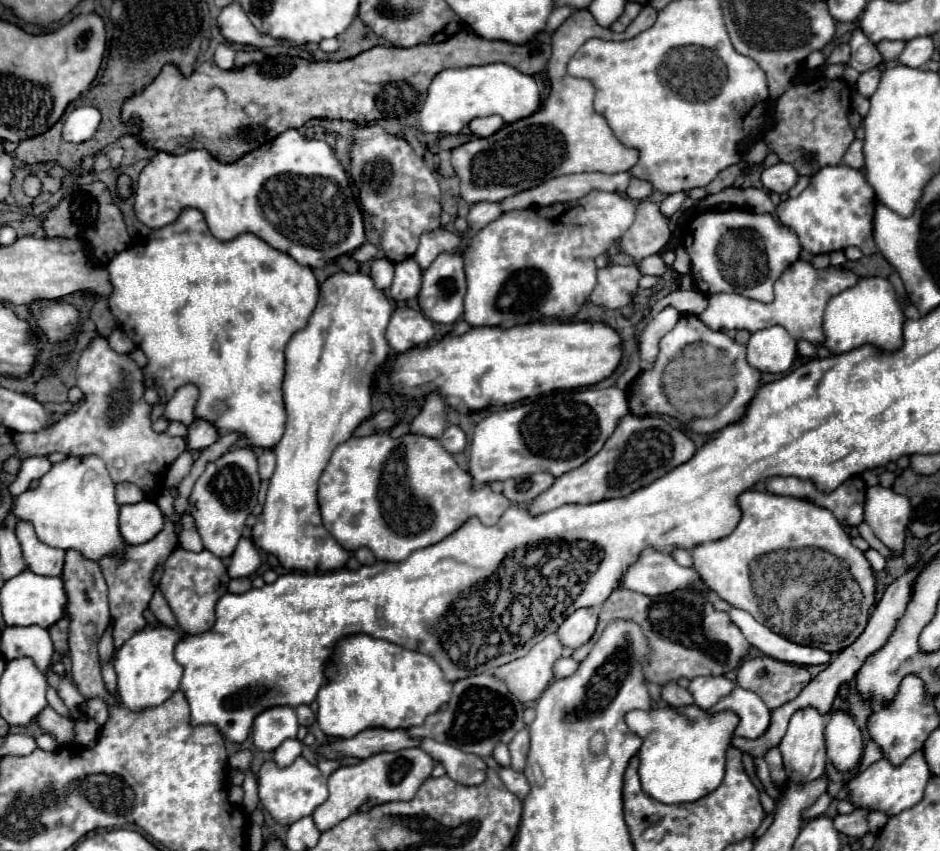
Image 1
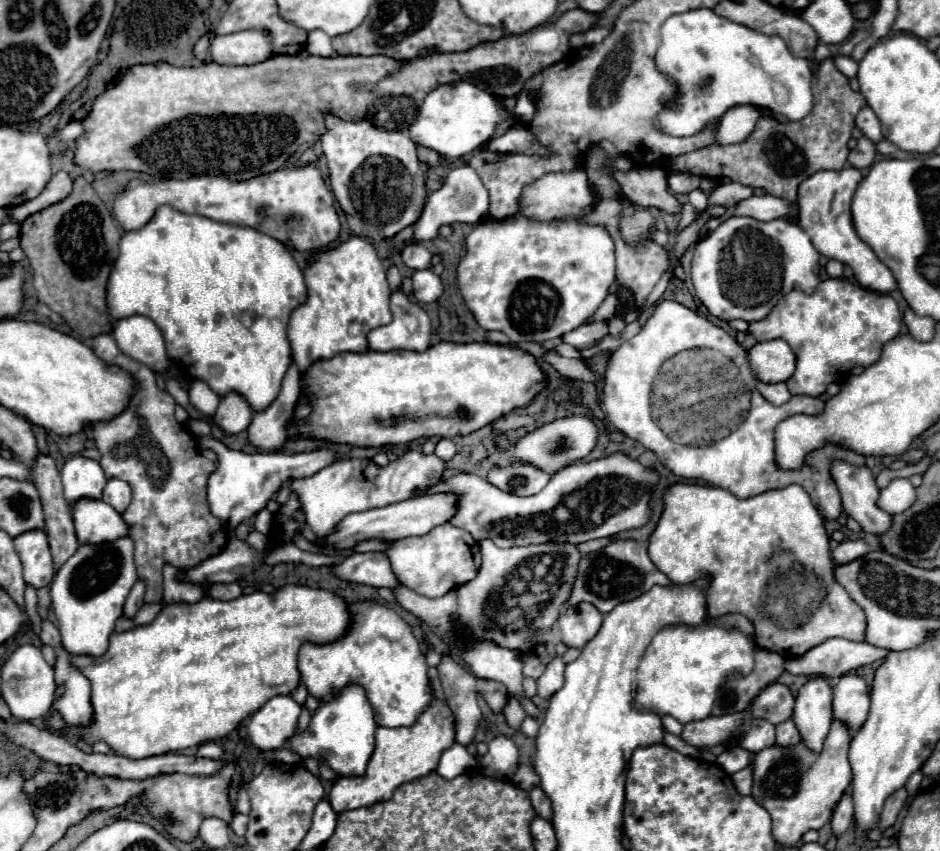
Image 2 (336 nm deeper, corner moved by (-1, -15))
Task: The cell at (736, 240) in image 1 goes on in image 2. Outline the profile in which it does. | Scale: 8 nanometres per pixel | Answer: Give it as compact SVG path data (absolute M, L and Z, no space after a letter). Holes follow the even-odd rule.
M730 216L724 220L712 236L700 240L692 258L692 284L700 302L720 320L736 320L742 318L746 322L756 322L768 316L768 312L776 306L780 298L784 298L792 290L802 290L806 294L814 292L820 284L820 254L812 246L810 238L798 224L788 220L772 220L760 222L748 216Z

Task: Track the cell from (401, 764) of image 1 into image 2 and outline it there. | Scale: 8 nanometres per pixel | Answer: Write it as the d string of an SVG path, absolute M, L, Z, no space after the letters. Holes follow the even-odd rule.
M432 698L428 708L418 714L418 720L414 726L400 726L400 728L384 728L380 726L376 730L376 750L370 758L366 776L360 778L340 778L332 790L330 790L330 804L336 814L346 810L356 810L364 806L372 806L382 800L390 800L394 790L410 780L416 780L420 776L430 774L436 770L438 760L444 750L448 750L454 744L456 732L454 732L454 714L450 712L446 700Z

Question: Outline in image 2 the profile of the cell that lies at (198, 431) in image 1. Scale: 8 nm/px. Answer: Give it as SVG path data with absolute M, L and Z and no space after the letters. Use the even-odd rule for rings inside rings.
M228 392L226 396L220 398L214 420L226 434L238 434L248 428L252 416L254 410L246 402L246 398L238 392Z

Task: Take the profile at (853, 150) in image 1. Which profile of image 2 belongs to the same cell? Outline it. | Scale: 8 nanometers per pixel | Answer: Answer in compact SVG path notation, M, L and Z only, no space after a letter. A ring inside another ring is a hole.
M862 136L858 140L858 146L850 152L848 164L854 166L854 168L858 168L858 170L864 170L864 168L872 166L874 158L876 158L876 144L872 140L868 140L868 138Z

